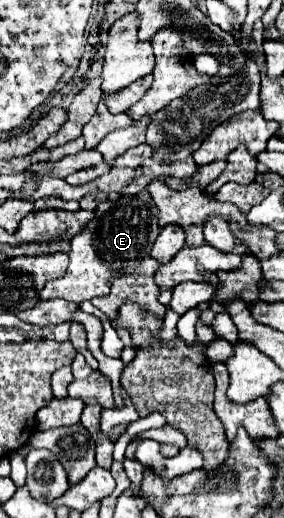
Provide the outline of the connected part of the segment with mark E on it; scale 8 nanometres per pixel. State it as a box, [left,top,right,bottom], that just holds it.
[38,190,160,304]

